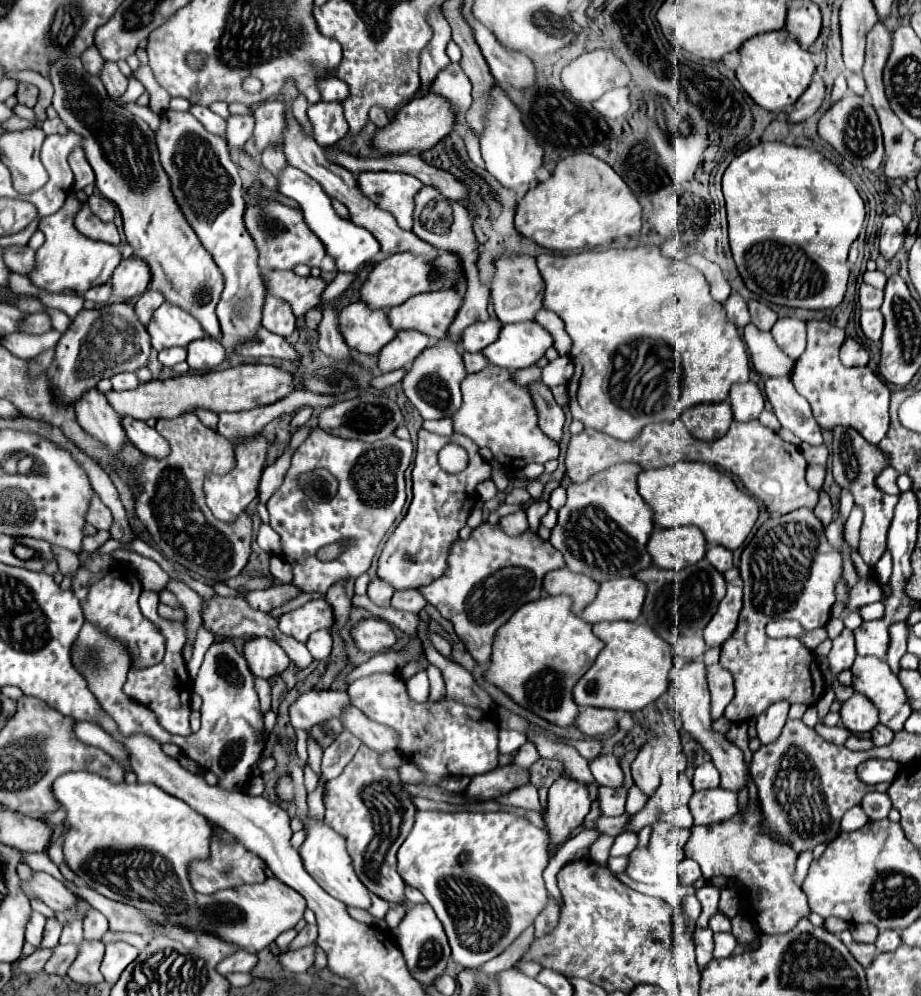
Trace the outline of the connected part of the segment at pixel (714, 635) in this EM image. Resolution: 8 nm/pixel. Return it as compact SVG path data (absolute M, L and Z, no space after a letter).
M728 583L726 595L716 615L704 629L704 641L708 647L722 647L722 643L726 643L726 639L734 635L740 609L742 609L742 587L736 583Z

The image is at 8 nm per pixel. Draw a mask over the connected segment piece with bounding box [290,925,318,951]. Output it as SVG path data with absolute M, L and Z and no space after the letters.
M306 925L296 937L294 937L294 941L290 943L290 949L294 951L294 949L302 949L302 947L306 947L306 945L312 945L314 941L316 941L316 925Z

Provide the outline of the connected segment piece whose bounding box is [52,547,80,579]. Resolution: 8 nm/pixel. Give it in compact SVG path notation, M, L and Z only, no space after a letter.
M52 547L52 549L54 549L54 553L56 553L60 573L62 573L64 577L72 577L72 579L74 579L74 571L78 571L78 567L80 567L78 555L74 555L72 551L62 549L62 547Z

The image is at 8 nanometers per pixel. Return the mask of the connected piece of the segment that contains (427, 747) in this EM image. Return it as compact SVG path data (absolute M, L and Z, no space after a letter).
M390 673L354 681L348 687L348 695L372 721L384 723L400 733L400 751L424 771L426 785L438 785L448 775L474 777L498 767L498 723L490 713L446 697L434 703L414 703L406 693L406 683Z

